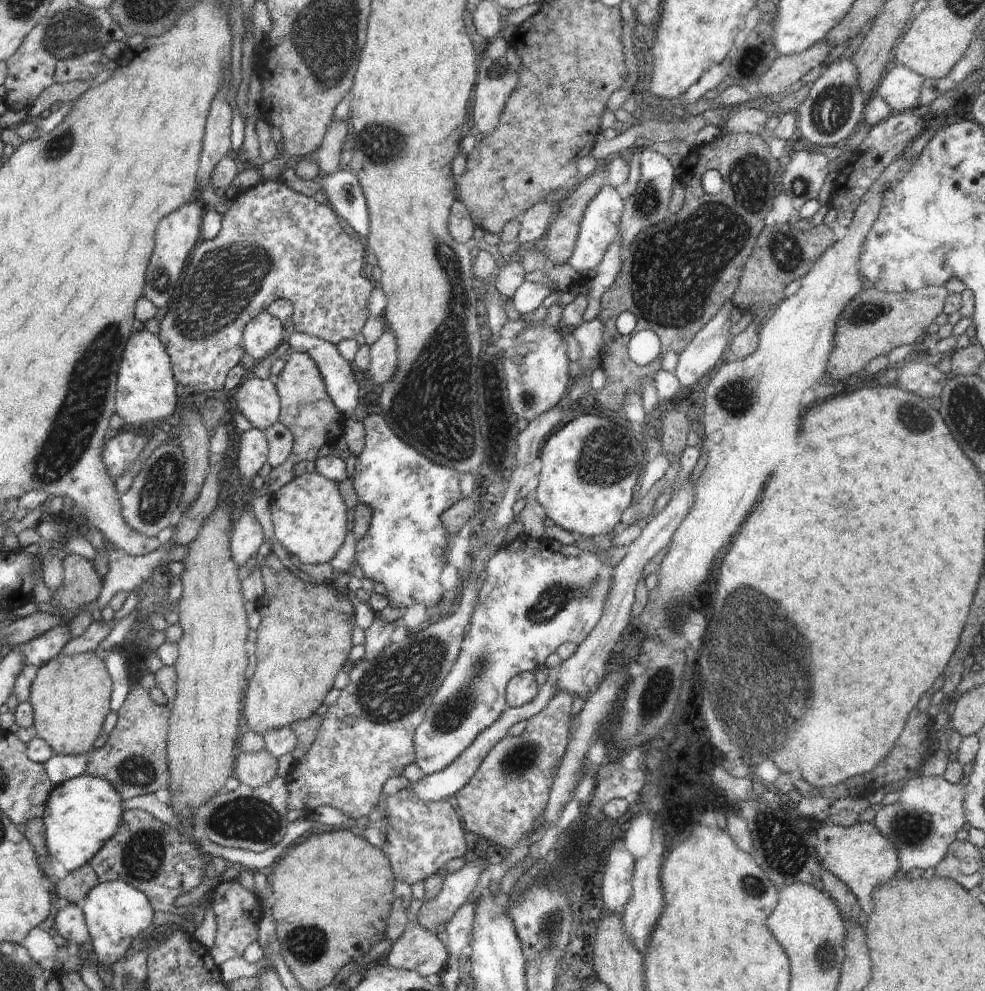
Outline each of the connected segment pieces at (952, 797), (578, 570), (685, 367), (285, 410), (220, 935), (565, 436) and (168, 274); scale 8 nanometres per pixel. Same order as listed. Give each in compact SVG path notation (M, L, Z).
M919 774L900 790L896 803L877 807L872 824L896 847L901 870L905 874L935 867L946 856L948 847L956 840L956 833L967 822L964 808L965 786L966 777L953 785L943 776L925 777Z
M520 537L506 543L486 564L487 578L478 591L460 652L454 666L434 695L424 722L416 729L413 741L415 763L426 775L444 770L452 764L474 739L507 709L507 684L516 675L535 673L545 666L545 660L565 642L579 645L599 623L610 590L612 567L598 559L597 554L550 539L534 540Z
M732 302L722 306L721 311L687 344L679 354L675 370L672 372L682 386L698 382L721 362L724 350L729 346L731 336L728 332L734 325L729 319Z
M292 352L285 357L285 366L274 382L281 400L279 421L290 429L293 434L293 447L288 458L276 468L272 467L265 481L265 491L273 495L295 476L294 466L302 460L316 460L318 450L324 444L335 445L343 437L344 416L332 402L327 393L324 379L308 354Z
M237 880L221 881L219 885L212 888L211 894L211 906L216 916L217 930L214 945L209 951L213 961L221 965L230 959L242 957L246 947L256 942L264 908L260 897L242 887Z
M581 415L545 440L540 454L541 472L534 496L545 510L545 516L556 526L568 530L578 538L602 538L610 535L620 521L622 512L636 501L638 484L645 470L646 460L642 444L630 428L612 424L594 415Z
M189 202L164 216L160 220L160 226L155 232L155 247L148 263L148 274L146 275L146 286L144 286L144 297L152 301L152 304L162 313L170 300L178 283L182 269L189 260L192 247L201 238L202 217L206 209L202 209L196 203Z

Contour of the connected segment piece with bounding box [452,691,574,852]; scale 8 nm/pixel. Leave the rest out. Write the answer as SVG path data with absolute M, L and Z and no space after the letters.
M558 691L540 712L526 720L522 734L506 735L487 752L476 774L452 799L466 831L509 852L526 841L536 819L543 816L556 766L567 748L573 699L569 692Z

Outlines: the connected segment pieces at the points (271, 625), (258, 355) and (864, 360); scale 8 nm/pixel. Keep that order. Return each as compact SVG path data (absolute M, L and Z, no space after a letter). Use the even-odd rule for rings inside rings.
M270 560L270 564L268 564L266 568L261 567L265 591L264 595L261 596L257 601L257 608L261 614L261 624L256 630L258 637L257 641L255 642L257 644L256 650L258 650L258 652L256 652L256 656L258 656L257 669L251 678L247 679L247 690L243 691L242 694L242 706L244 707L244 716L247 718L248 728L249 730L253 730L255 733L258 733L262 736L266 734L266 732L270 732L270 730L276 730L277 728L282 728L283 726L290 726L292 723L306 720L307 718L310 718L312 715L316 714L316 709L323 704L325 696L333 687L336 674L338 674L342 666L346 664L346 659L349 658L349 652L352 648L352 630L356 625L354 618L355 601L353 600L352 595L350 595L349 590L342 591L341 589L338 589L334 583L325 584L322 582L320 584L309 584L308 582L302 581L300 578L298 578L298 582L296 582L296 584L284 584L284 574L278 570L278 568L280 568L280 563L281 562L274 564L274 562ZM338 593L344 593L347 598L341 601L336 597Z
M268 311L257 314L243 330L243 347L256 362L277 352L284 338L284 326L280 319Z
M867 285L847 302L837 320L834 346L827 360L826 371L834 382L840 381L855 372L864 371L866 364L880 354L887 356L896 347L917 344L934 318L942 314L948 294L945 285L903 293L887 293Z

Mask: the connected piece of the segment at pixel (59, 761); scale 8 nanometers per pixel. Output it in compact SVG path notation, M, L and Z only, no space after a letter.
M90 752L78 756L53 754L52 758L43 764L52 786L58 786L67 780L84 775L89 754Z

